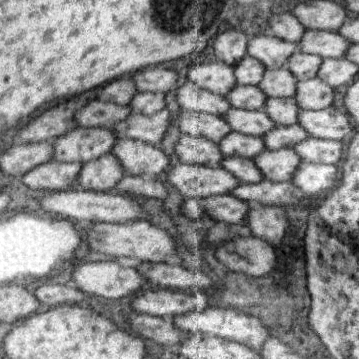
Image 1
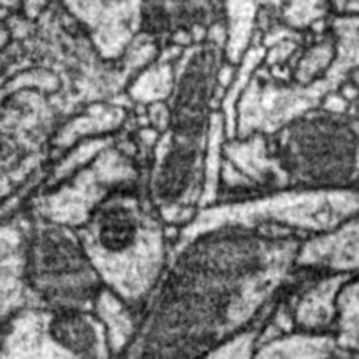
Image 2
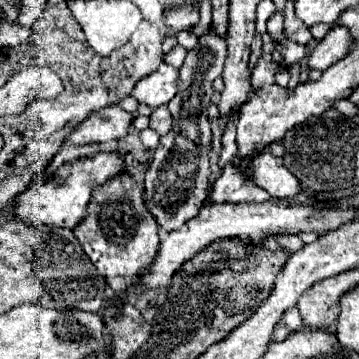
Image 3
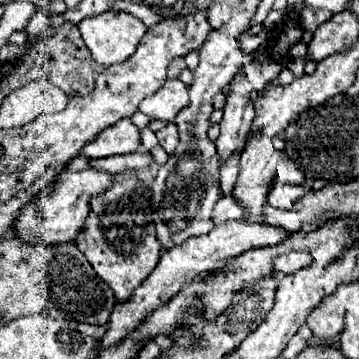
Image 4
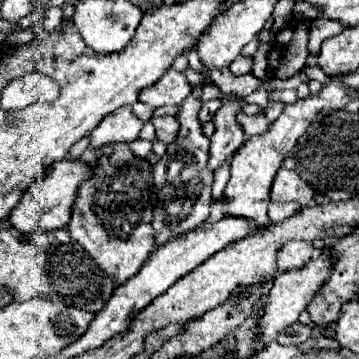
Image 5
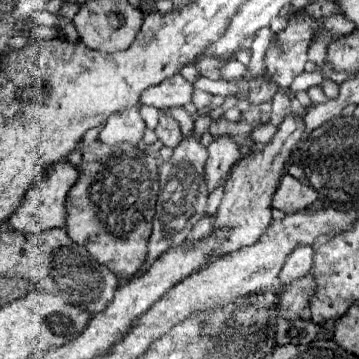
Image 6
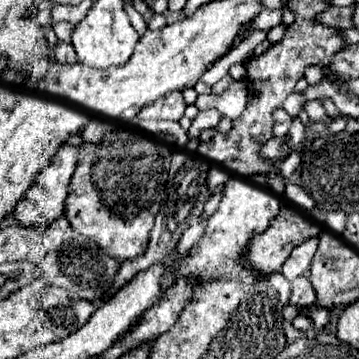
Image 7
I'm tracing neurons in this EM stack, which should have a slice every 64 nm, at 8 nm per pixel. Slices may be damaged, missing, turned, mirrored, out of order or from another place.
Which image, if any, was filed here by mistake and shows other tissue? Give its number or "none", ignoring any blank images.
1

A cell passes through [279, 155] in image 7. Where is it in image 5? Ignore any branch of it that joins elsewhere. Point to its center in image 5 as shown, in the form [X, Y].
[255, 125]

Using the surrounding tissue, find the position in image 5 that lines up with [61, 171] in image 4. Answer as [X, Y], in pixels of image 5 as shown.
[57, 158]

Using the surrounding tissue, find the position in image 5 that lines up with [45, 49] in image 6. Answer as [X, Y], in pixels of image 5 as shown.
[45, 49]

